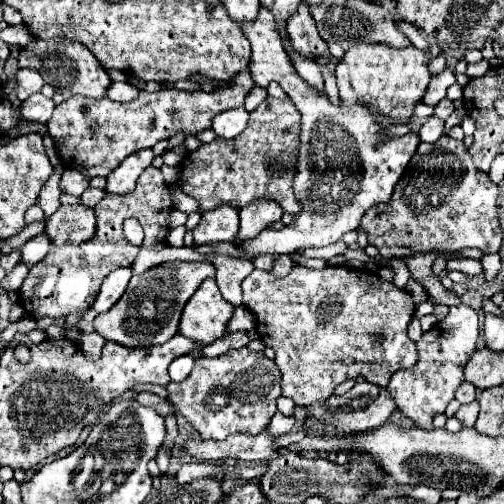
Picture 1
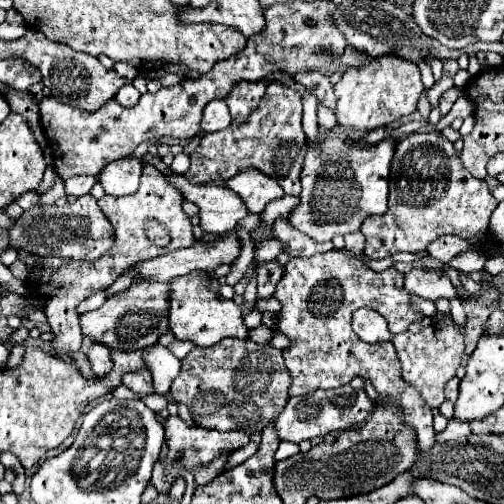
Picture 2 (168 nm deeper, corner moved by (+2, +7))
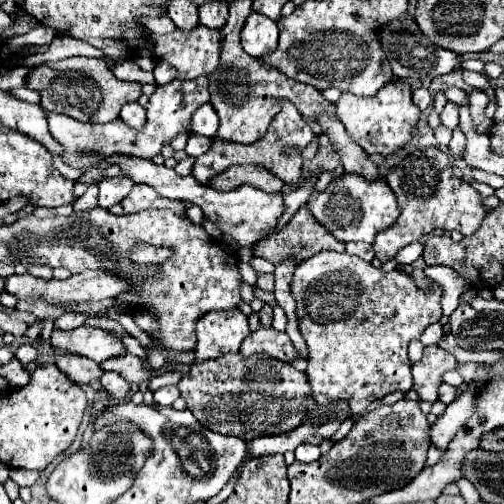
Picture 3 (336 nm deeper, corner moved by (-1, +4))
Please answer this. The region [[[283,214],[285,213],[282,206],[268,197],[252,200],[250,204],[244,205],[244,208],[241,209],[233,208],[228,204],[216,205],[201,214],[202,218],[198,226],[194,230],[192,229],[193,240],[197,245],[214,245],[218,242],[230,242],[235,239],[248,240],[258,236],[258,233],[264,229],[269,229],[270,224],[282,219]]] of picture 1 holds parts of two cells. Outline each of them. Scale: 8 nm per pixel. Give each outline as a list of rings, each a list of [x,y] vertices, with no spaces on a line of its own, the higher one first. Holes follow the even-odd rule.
[[[268,197],[252,200],[244,208],[239,209],[239,232],[237,239],[248,240],[258,236],[264,229],[269,229],[270,224],[282,219],[284,209],[278,202]]]
[[[221,204],[201,214],[201,220],[192,229],[193,240],[197,245],[230,242],[237,239],[239,232],[239,209]]]

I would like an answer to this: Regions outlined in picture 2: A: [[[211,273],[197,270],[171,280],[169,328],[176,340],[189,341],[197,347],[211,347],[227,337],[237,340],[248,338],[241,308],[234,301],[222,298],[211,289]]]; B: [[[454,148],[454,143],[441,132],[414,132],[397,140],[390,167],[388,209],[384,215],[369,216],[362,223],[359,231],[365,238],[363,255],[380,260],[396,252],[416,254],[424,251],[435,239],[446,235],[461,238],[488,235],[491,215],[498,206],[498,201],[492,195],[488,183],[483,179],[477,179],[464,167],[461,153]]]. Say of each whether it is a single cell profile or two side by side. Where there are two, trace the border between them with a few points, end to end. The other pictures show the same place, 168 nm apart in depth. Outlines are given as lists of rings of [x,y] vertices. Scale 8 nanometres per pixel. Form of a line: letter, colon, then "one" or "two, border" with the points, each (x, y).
A: one
B: one

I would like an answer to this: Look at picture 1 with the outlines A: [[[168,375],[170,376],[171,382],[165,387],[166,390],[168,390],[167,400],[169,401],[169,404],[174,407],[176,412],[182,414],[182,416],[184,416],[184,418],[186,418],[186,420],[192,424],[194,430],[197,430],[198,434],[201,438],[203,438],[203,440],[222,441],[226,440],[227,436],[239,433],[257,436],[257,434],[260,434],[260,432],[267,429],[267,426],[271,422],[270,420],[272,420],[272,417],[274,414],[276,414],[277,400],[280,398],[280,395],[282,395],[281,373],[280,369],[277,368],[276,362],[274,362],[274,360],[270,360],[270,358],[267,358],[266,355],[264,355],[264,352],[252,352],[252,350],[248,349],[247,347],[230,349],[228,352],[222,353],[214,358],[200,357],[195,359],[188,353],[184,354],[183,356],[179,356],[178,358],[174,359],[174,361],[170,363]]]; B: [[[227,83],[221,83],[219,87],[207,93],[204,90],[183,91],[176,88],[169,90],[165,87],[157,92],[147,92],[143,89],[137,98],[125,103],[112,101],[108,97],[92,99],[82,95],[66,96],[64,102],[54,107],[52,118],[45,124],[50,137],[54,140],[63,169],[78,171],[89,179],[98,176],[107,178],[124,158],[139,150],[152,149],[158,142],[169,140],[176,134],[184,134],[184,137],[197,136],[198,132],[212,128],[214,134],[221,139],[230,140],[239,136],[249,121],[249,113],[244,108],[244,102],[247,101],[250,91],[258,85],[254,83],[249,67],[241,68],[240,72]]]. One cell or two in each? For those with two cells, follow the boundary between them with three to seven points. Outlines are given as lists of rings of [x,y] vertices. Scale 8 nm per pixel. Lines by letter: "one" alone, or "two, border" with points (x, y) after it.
A: two, border (195, 359), (184, 379), (171, 381)
B: two, border (243, 107), (220, 111), (212, 118), (211, 127)

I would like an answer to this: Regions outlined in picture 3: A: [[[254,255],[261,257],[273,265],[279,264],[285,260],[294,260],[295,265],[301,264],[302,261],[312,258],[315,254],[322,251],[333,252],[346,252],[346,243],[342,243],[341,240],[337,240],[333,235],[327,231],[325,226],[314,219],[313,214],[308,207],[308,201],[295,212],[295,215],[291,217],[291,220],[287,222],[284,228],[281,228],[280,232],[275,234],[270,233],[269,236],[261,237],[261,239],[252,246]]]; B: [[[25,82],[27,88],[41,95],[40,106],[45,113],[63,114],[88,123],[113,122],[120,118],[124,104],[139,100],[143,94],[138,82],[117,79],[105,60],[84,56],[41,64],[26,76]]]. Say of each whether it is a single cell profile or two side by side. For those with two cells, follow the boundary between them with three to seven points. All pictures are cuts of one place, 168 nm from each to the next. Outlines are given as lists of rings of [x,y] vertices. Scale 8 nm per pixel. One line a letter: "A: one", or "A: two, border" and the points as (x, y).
A: one
B: one

